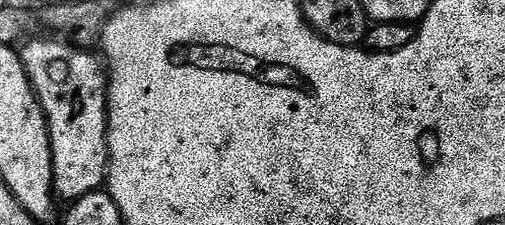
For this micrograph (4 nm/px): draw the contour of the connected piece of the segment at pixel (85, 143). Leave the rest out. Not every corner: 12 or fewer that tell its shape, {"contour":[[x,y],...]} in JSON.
{"contour":[[22,44],[47,118],[53,181],[74,201],[107,181],[107,81],[98,54]]}

